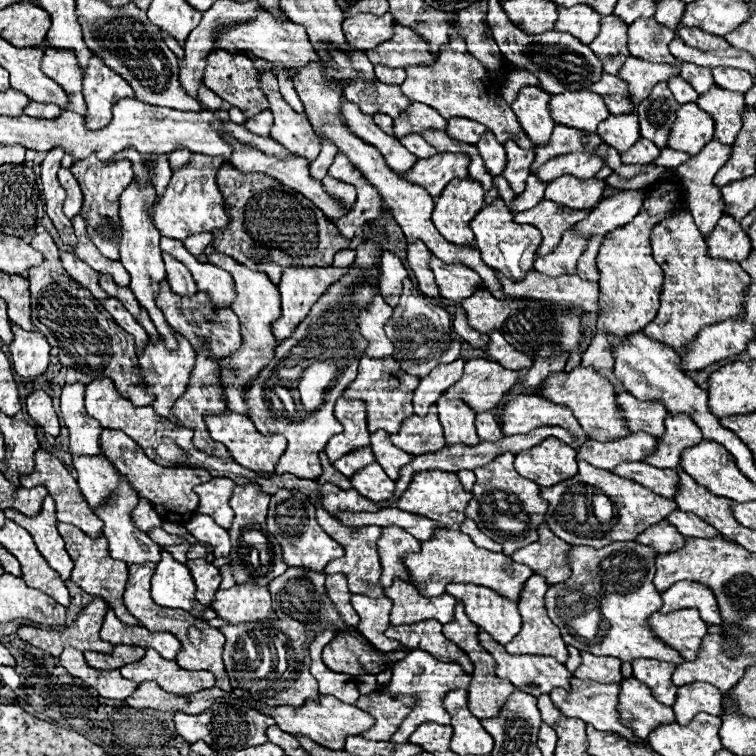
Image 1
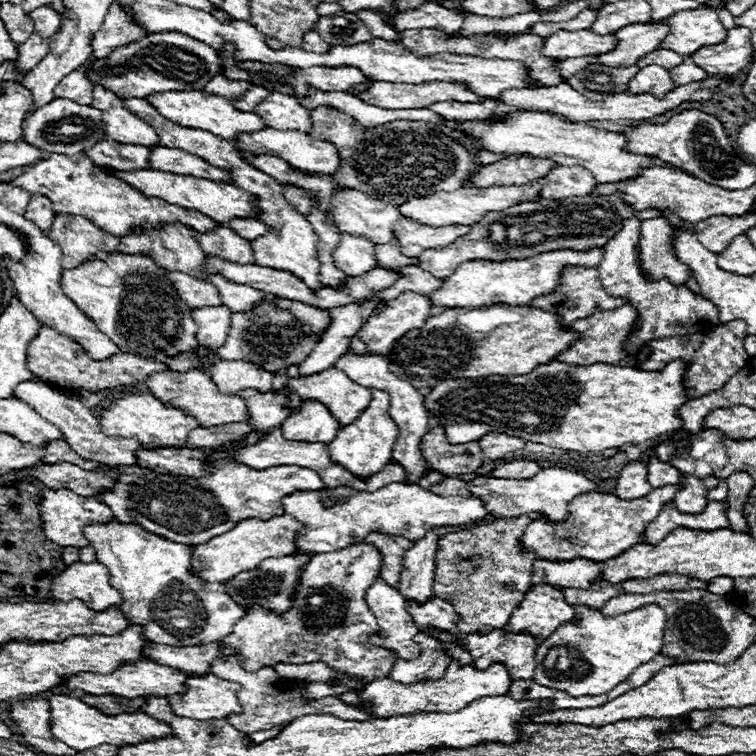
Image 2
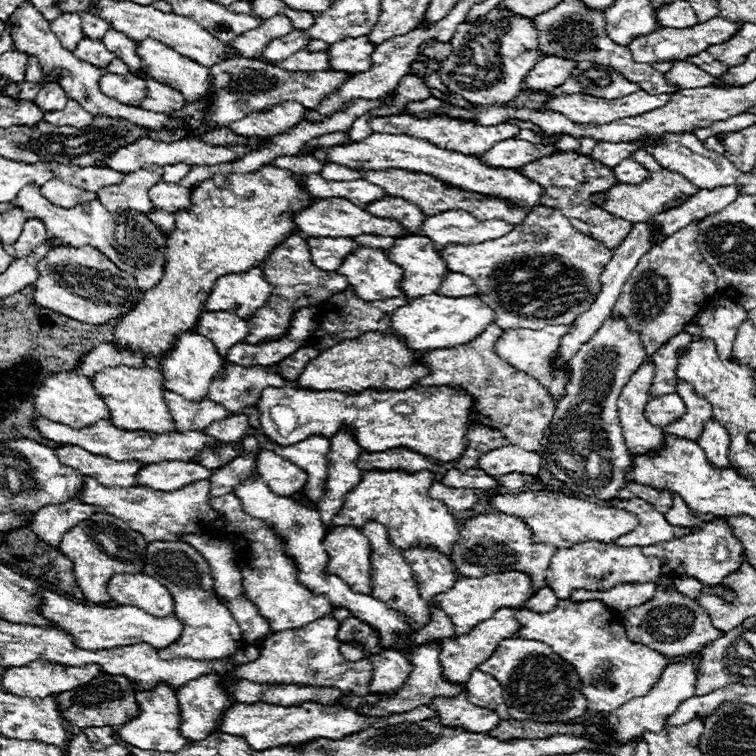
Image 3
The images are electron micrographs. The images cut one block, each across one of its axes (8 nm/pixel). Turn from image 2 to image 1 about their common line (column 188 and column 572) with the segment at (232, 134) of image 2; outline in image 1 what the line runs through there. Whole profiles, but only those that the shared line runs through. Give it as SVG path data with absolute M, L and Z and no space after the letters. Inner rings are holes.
M566 92L550 98L550 116L556 124L596 132L598 124L608 118L604 100L594 92Z

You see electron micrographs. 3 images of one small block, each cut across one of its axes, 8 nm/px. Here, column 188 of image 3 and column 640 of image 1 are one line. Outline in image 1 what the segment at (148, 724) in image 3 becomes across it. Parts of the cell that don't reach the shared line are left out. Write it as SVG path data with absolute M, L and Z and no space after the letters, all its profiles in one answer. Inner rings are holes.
M572 678L570 680L570 690L555 688L549 695L550 700L554 702L554 706L564 716L568 716L568 718L580 718L586 724L592 724L594 728L598 728L602 732L616 732L616 734L628 738L630 742L640 742L642 744L642 740L634 738L632 730L626 728L624 724L620 724L620 720L618 720L618 712L616 712L618 692L620 692L620 684L598 684L598 682L592 682L592 680L576 680L576 678Z

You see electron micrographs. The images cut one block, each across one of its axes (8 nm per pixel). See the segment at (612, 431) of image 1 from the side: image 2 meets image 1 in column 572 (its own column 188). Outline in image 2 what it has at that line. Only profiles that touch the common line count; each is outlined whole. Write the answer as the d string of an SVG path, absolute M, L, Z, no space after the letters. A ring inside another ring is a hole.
M186 370L186 372L156 372L152 376L146 378L146 388L150 390L152 396L156 396L160 402L186 410L190 416L194 416L198 420L198 424L202 428L210 428L210 426L220 426L220 424L230 424L230 422L248 422L248 412L246 412L246 404L240 396L232 396L232 394L222 394L214 382L200 370Z

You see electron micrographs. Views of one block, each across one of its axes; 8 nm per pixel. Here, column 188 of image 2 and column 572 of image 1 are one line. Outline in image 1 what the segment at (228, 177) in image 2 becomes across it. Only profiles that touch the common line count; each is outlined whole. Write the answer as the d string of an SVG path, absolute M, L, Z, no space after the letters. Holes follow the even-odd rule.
M574 152L574 154L564 154L548 160L536 170L536 176L542 182L552 182L554 178L566 174L576 178L594 178L596 172L602 168L602 164L604 164L602 158L592 152Z

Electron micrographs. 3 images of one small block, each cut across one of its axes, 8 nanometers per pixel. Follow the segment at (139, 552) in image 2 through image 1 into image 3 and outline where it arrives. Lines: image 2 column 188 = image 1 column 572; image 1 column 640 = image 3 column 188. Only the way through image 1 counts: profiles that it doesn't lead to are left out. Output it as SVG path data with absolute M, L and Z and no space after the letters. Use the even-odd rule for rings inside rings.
M150 542L146 550L144 574L154 576L166 586L174 598L174 616L184 622L184 630L178 642L158 650L164 660L192 658L192 660L220 660L230 658L244 646L242 630L230 610L218 600L210 568L202 554L186 542Z

